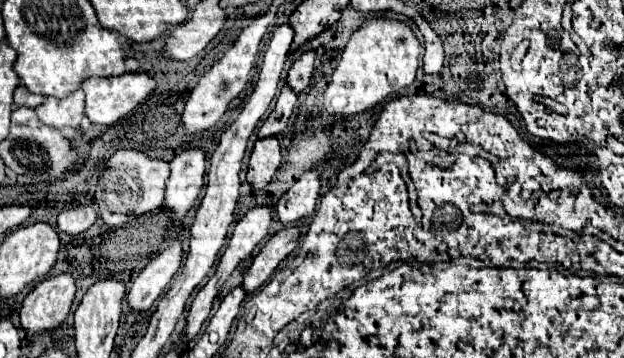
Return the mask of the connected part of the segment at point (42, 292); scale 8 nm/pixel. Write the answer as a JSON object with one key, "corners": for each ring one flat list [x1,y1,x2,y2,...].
{"corners":[[71,274,49,276,23,300,19,312,21,328,29,334,29,338,57,330,71,310,73,296,75,280]]}

